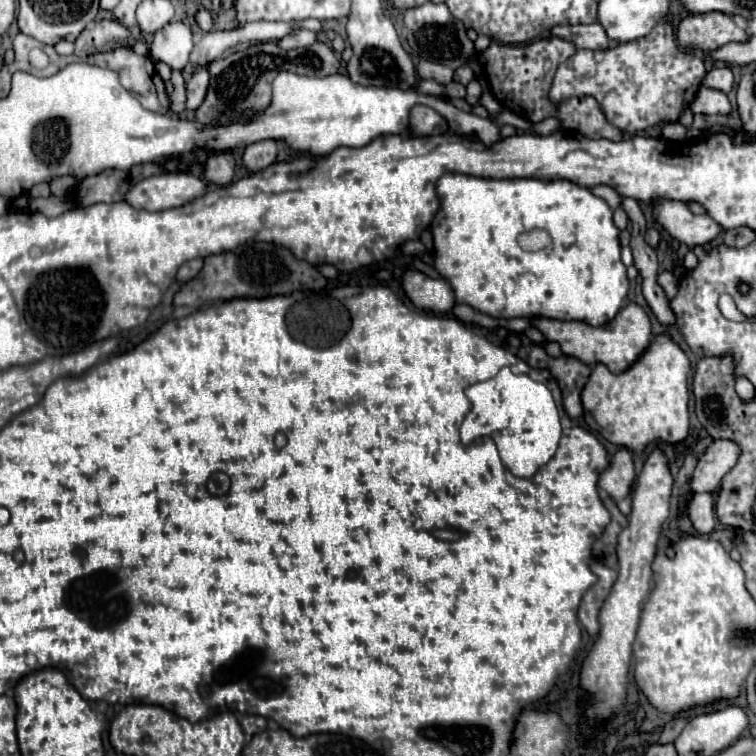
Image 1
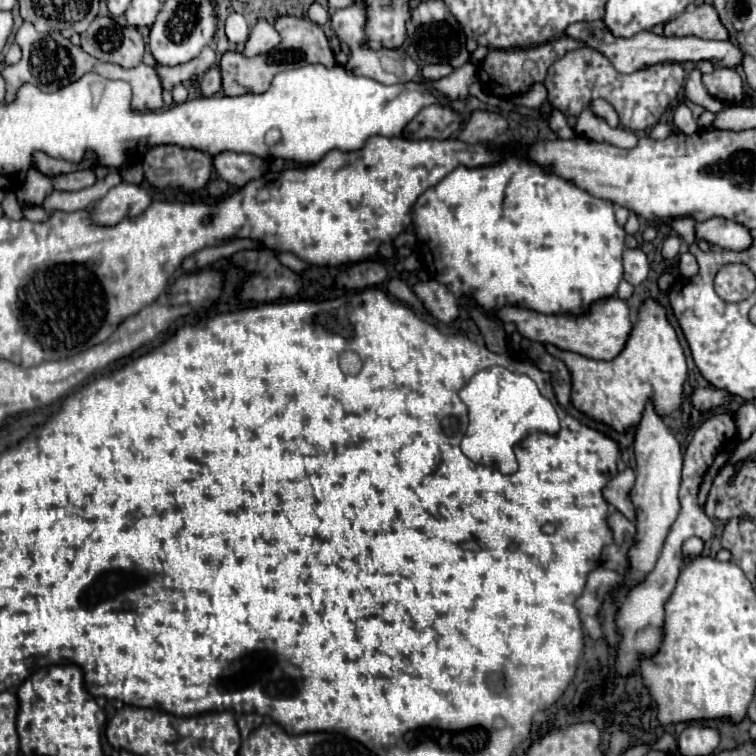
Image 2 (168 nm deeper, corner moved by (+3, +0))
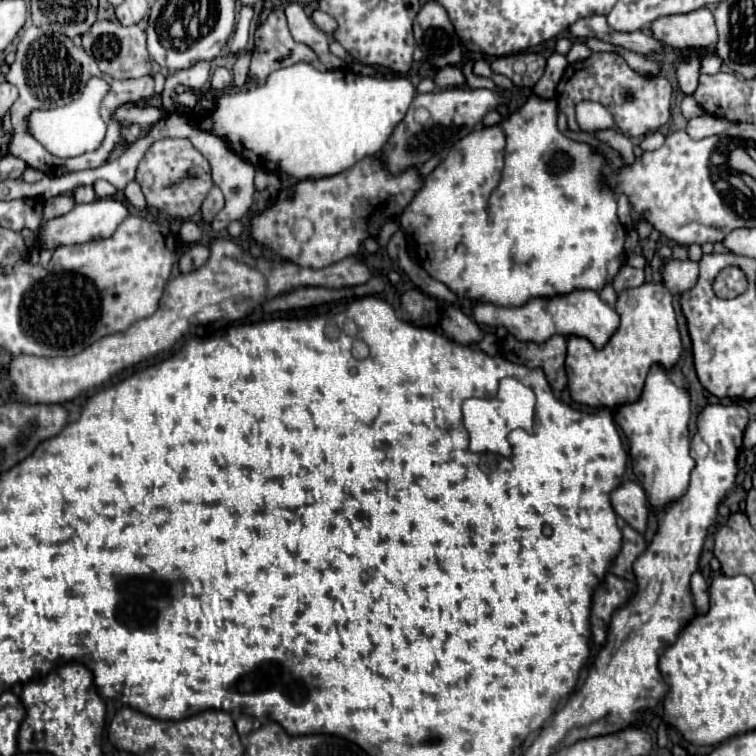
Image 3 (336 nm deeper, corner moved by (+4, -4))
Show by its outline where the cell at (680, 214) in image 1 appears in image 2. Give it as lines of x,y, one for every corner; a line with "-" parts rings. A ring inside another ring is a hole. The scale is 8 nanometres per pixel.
710,218
696,224
696,240
706,240
726,250
746,250
752,244
750,230
726,218

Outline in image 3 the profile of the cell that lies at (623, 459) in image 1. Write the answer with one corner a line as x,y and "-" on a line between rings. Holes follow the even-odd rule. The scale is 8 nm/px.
623,482
619,488
611,492
611,504
613,510
637,532
647,530
647,496
643,492
643,486
639,482

